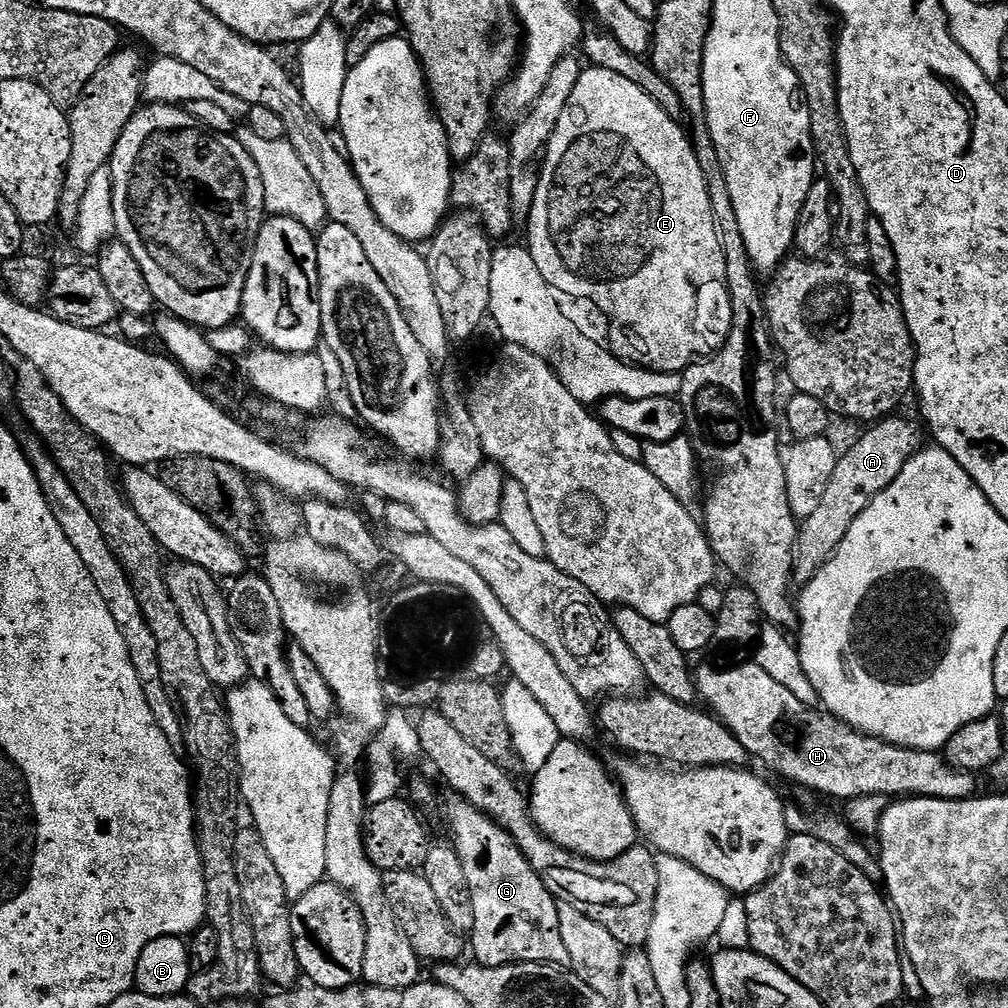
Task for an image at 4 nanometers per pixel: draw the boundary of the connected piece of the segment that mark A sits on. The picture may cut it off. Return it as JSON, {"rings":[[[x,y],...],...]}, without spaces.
{"rings":[[[889,414],[869,423],[865,427],[868,429],[845,452],[843,449],[830,474],[830,480],[826,482],[826,490],[822,490],[822,502],[818,502],[812,514],[803,517],[796,533],[792,572],[797,581],[807,582],[816,575],[816,569],[832,555],[846,530],[854,522],[854,518],[862,514],[868,501],[898,476],[909,457],[925,443],[921,425],[915,419],[907,420],[900,415]]]}

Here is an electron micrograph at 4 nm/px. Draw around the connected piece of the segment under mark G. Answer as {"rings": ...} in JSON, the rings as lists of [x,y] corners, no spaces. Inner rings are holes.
{"rings":[[[459,794],[450,796],[444,812],[452,831],[450,844],[456,849],[462,870],[466,870],[474,902],[470,952],[476,955],[475,963],[487,968],[522,962],[567,965],[566,942],[562,942],[558,930],[558,901],[546,890],[534,866],[526,862],[522,850],[518,850],[518,842],[469,800]]]}

